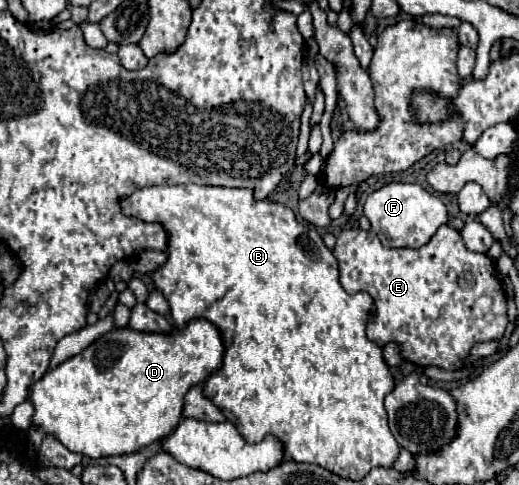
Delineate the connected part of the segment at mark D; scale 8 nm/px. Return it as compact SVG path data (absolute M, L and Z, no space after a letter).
M204 318L172 332L114 328L32 386L30 400L36 408L32 422L54 434L68 450L90 458L138 452L178 426L184 394L218 372L222 358L222 334Z

